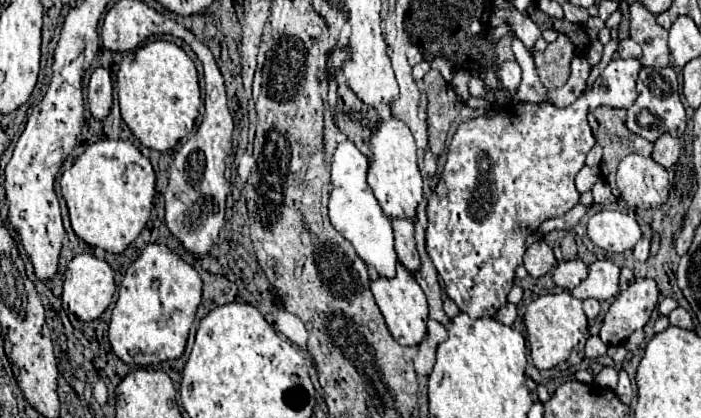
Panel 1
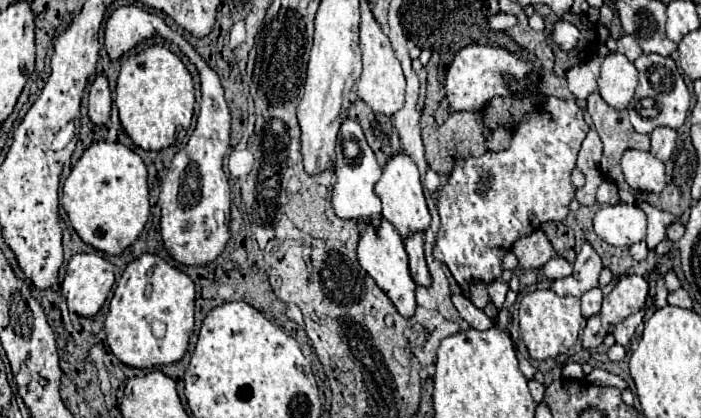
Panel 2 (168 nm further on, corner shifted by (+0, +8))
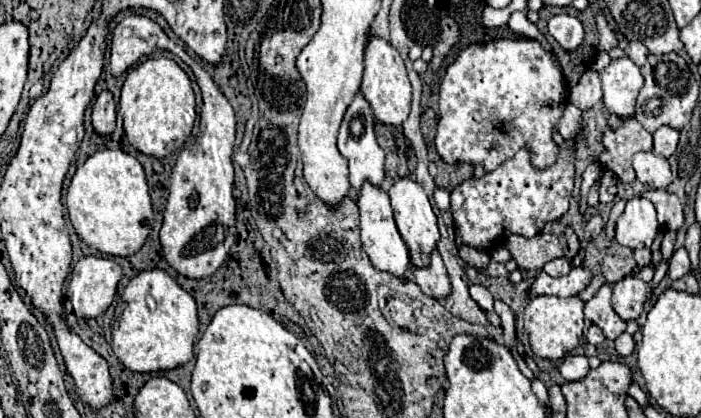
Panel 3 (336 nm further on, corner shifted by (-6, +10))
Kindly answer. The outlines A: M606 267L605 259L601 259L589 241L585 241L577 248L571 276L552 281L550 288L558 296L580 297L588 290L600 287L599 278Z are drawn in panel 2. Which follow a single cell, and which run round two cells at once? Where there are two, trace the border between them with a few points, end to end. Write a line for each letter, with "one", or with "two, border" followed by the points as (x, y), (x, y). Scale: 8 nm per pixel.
A: one

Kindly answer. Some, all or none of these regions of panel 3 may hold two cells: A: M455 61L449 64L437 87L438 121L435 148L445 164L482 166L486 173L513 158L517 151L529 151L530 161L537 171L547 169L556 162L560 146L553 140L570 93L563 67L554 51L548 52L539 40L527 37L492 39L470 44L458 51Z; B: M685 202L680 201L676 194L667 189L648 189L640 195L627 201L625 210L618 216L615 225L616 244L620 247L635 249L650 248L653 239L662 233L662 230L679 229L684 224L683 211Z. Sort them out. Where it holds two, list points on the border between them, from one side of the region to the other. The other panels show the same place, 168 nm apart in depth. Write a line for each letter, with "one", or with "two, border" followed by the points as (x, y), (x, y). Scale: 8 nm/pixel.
A: one
B: two, border (639, 195), (646, 197), (653, 204), (661, 230)

